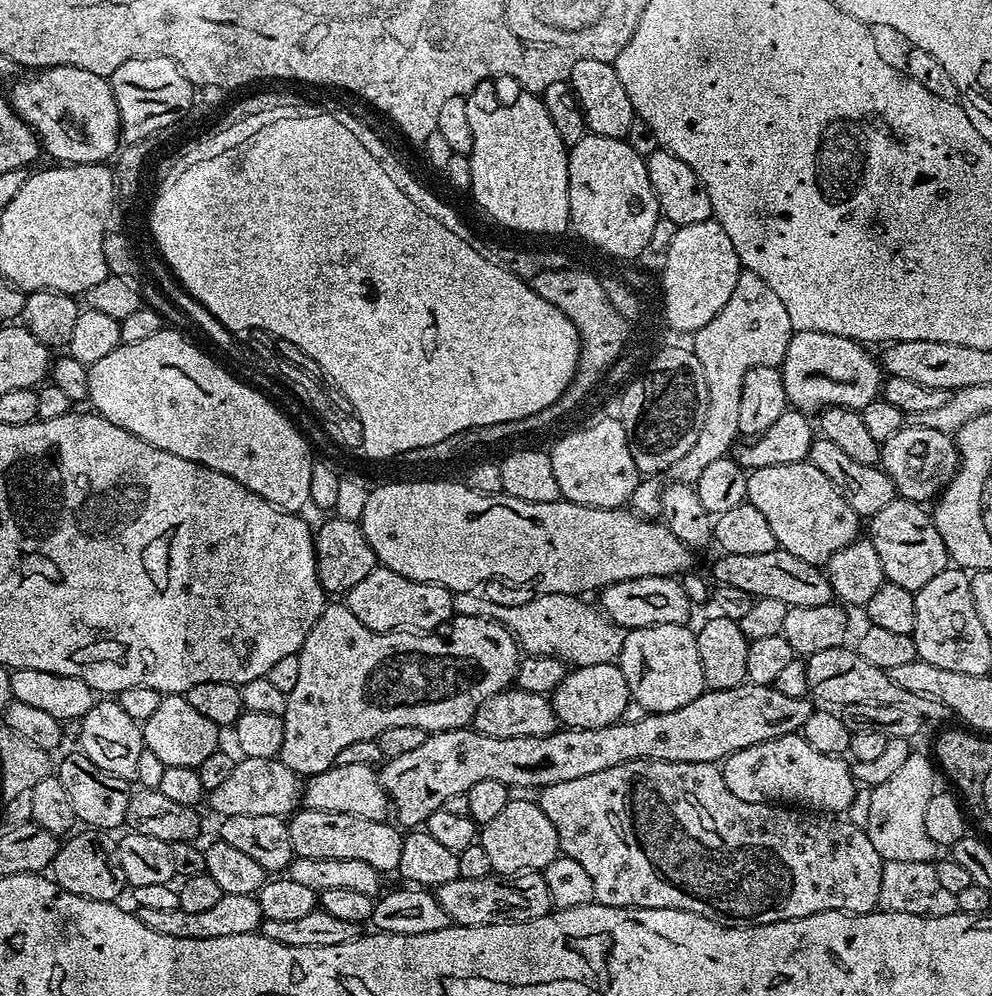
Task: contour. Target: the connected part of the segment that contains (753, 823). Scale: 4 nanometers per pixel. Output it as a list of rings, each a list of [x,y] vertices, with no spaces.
[[[635,760],[634,762],[622,762],[618,766],[610,766],[606,770],[598,770],[598,774],[586,774],[583,778],[570,778],[570,782],[554,782],[550,786],[539,789],[538,803],[542,814],[554,822],[554,830],[558,830],[558,842],[563,855],[574,858],[574,862],[579,862],[586,874],[590,874],[590,882],[594,882],[594,901],[606,906],[615,908],[673,908],[674,910],[686,910],[690,914],[698,914],[702,918],[710,918],[715,924],[726,924],[729,926],[747,926],[749,924],[773,924],[783,920],[793,920],[794,918],[806,918],[810,914],[819,912],[850,912],[859,914],[861,912],[877,911],[878,886],[882,886],[882,866],[883,858],[874,850],[870,838],[859,823],[851,824],[848,818],[833,818],[828,814],[817,814],[812,810],[801,810],[796,806],[773,806],[771,804],[755,804],[754,802],[742,802],[742,798],[730,794],[730,786],[726,786],[724,773],[716,764],[703,764],[702,762],[662,762],[661,760]]]

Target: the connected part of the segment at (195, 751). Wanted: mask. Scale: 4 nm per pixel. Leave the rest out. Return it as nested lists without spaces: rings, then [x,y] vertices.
[[[161,695],[158,707],[150,718],[142,721],[144,747],[149,748],[157,758],[162,758],[165,766],[190,766],[199,769],[210,754],[214,754],[220,747],[221,729],[210,718],[205,718],[190,706],[187,695]]]

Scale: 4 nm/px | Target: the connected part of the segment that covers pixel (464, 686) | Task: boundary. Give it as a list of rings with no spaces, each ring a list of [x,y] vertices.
[[[325,603],[318,622],[314,622],[310,634],[306,634],[306,642],[300,647],[298,653],[298,683],[294,685],[294,690],[288,692],[288,701],[286,702],[286,710],[283,715],[284,729],[282,730],[282,746],[280,747],[279,760],[287,768],[294,770],[297,776],[307,778],[314,774],[322,774],[322,770],[331,768],[338,752],[346,750],[346,746],[350,746],[350,742],[375,740],[376,737],[382,734],[382,730],[386,730],[390,726],[418,726],[430,734],[433,732],[449,732],[455,728],[467,728],[472,723],[474,710],[478,710],[478,706],[486,698],[490,698],[490,694],[503,692],[505,688],[515,681],[516,667],[520,665],[522,659],[522,649],[517,644],[515,636],[504,625],[497,623],[496,620],[490,620],[486,616],[460,616],[460,624],[456,624],[456,632],[452,632],[452,636],[448,636],[448,640],[440,640],[435,634],[424,634],[424,644],[428,644],[428,648],[432,648],[432,644],[436,644],[436,652],[440,652],[440,657],[437,659],[436,666],[424,668],[424,672],[420,672],[420,676],[416,676],[416,688],[408,688],[408,692],[440,692],[440,696],[388,696],[388,700],[380,700],[380,704],[372,704],[372,700],[364,700],[364,680],[368,680],[368,672],[372,672],[372,668],[376,668],[376,664],[380,664],[380,632],[372,632],[366,626],[362,626],[362,622],[358,622],[358,618],[354,618],[354,614],[350,614],[347,603]]]

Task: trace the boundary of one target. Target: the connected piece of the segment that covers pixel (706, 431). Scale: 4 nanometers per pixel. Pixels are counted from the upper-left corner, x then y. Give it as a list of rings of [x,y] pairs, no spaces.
[[[741,271],[726,306],[691,337],[690,347],[698,362],[702,362],[702,374],[706,378],[706,418],[702,418],[702,430],[698,430],[694,446],[668,467],[666,476],[671,483],[695,485],[710,462],[729,455],[740,436],[738,398],[742,395],[746,370],[754,370],[754,366],[775,368],[781,364],[793,331],[790,314],[786,314],[786,306],[782,306],[778,294],[758,274]]]

